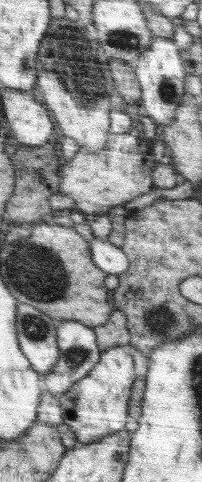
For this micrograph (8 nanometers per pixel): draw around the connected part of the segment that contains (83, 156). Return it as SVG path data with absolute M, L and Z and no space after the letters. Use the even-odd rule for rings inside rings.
M138 130L132 133L111 133L106 148L97 152L80 148L71 160L62 162L60 193L75 201L75 211L91 218L108 213L111 207L124 205L149 192L155 188L152 172L158 164L153 159L152 145L151 139L145 139Z

